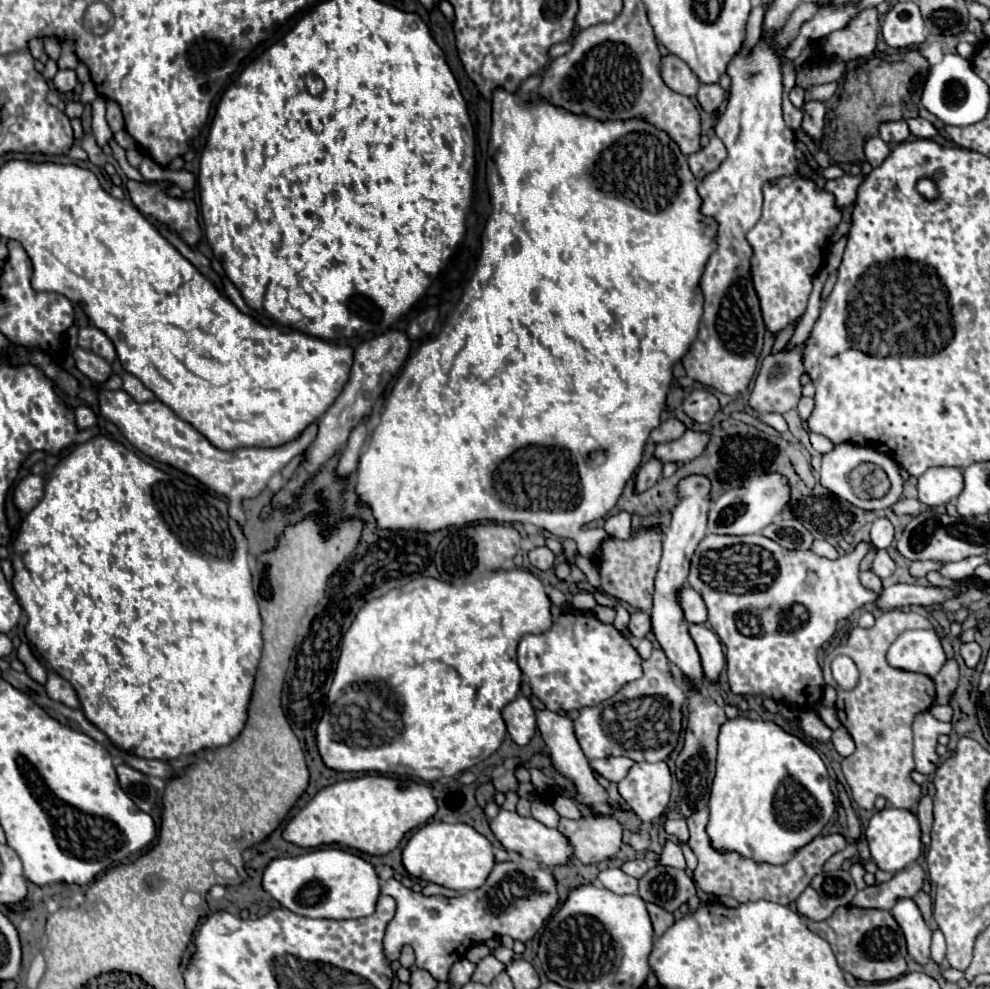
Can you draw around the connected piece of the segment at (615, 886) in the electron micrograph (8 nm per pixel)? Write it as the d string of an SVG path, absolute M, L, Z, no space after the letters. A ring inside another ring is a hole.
M606 869L606 871L600 871L598 873L598 881L610 889L612 893L636 893L638 891L638 879L626 875L624 871L620 869Z

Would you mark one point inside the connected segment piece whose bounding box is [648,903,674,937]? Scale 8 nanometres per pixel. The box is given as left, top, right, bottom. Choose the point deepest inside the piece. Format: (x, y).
(661, 919)

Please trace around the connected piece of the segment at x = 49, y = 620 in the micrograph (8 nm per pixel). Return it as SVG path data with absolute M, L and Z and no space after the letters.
M98 435L86 443L78 443L46 473L44 497L24 517L12 543L12 553L12 587L28 615L28 641L60 677L70 681L82 703L86 719L104 731L116 747L144 759L174 759L178 755L194 755L202 749L228 745L238 737L246 723L254 675L260 661L262 619L248 567L248 541L242 527L228 515L228 503L212 493L212 489L196 481L194 485L170 481L166 471L146 463L122 443L106 435Z

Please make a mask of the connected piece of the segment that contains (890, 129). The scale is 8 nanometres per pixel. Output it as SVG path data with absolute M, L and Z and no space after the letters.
M888 121L888 123L880 125L880 137L888 145L898 145L910 137L910 129L908 129L906 121Z

